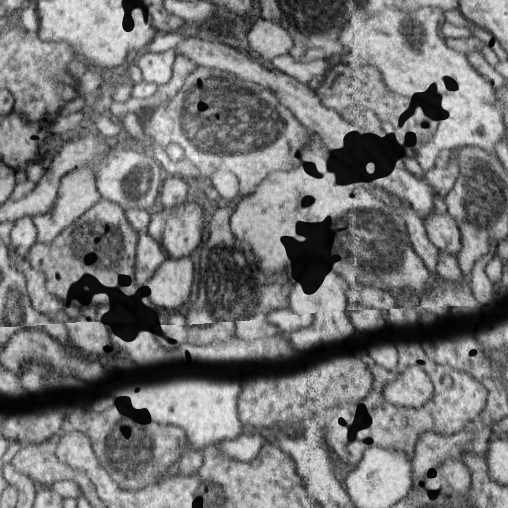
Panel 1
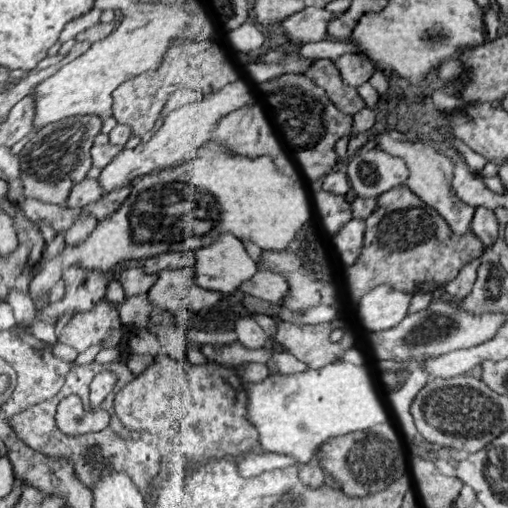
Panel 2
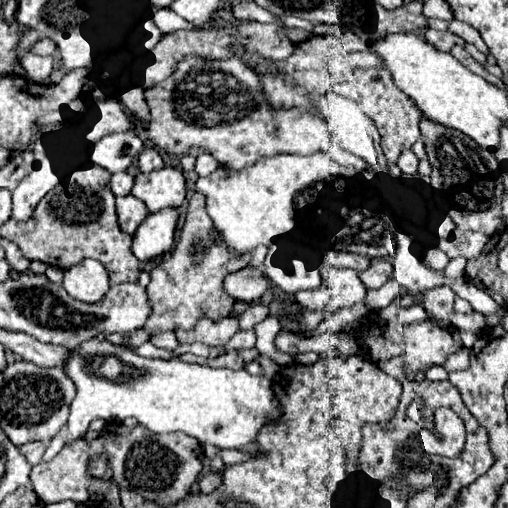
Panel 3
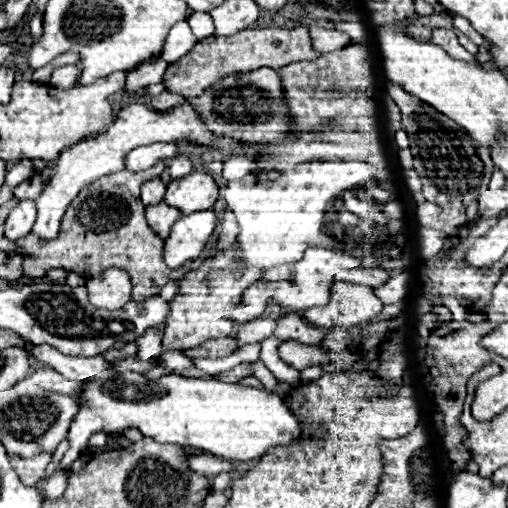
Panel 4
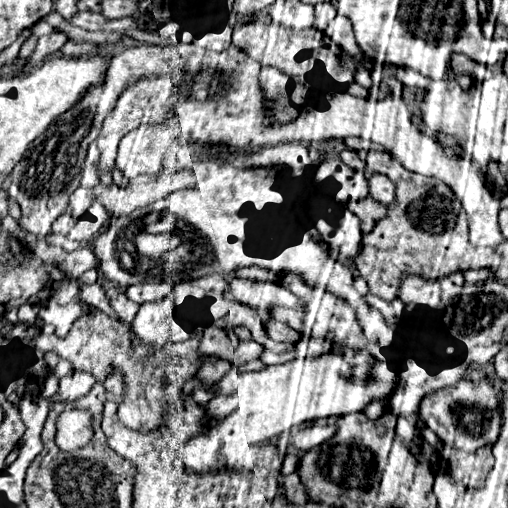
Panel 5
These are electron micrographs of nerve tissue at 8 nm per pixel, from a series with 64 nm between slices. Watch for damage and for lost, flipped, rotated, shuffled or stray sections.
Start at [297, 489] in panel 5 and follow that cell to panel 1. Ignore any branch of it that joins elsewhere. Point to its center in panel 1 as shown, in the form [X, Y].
[190, 463]

